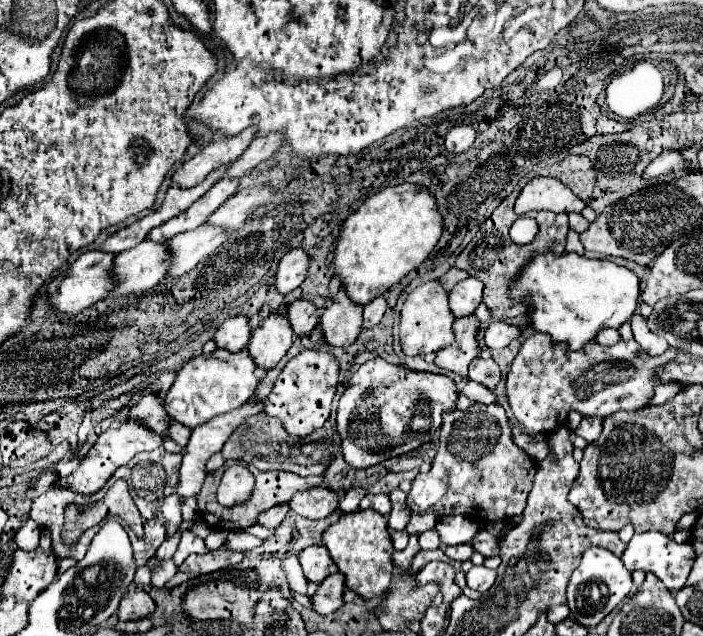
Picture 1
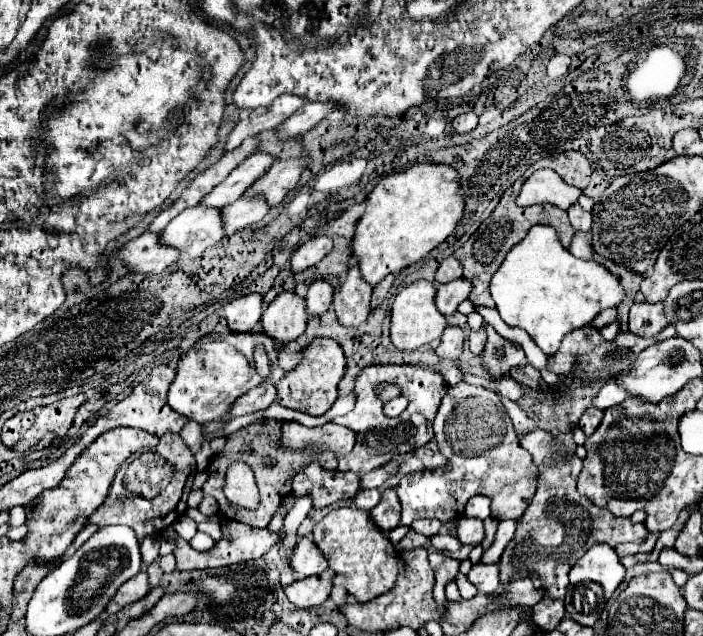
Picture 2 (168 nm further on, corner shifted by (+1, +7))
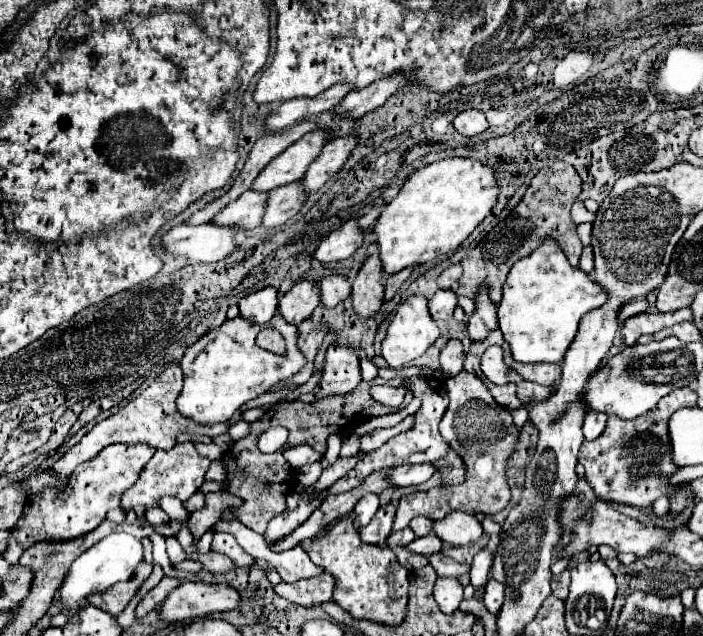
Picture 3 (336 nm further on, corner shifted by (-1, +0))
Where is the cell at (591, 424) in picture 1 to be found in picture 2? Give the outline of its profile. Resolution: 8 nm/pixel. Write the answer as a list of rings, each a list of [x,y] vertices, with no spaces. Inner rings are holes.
[[[590,407],[590,409],[586,409],[584,413],[582,413],[582,417],[580,417],[580,427],[582,427],[582,431],[586,433],[586,435],[592,435],[594,431],[596,431],[596,427],[600,425],[600,421],[602,421],[602,409],[596,409],[596,407]]]

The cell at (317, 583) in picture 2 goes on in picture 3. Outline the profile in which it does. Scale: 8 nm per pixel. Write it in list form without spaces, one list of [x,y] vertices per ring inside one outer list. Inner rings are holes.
[[[320,574],[314,578],[306,578],[306,580],[298,580],[294,584],[286,584],[280,582],[274,586],[276,594],[286,598],[288,602],[312,608],[312,606],[320,606],[324,602],[332,600],[332,590],[334,590],[334,578],[330,574]]]

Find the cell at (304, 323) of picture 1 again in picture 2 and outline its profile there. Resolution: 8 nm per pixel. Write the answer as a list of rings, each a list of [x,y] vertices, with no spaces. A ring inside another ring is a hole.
[[[324,279],[314,281],[308,289],[308,295],[306,295],[308,313],[310,315],[324,315],[332,303],[332,293],[334,293],[334,287],[328,281],[324,281]]]

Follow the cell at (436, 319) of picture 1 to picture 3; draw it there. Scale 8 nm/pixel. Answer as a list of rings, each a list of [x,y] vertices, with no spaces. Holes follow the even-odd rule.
[[[414,294],[408,296],[392,316],[392,324],[388,326],[388,334],[382,342],[382,356],[390,364],[390,368],[400,368],[404,364],[410,364],[412,360],[420,358],[440,336],[440,328],[434,322],[434,318],[428,312],[428,300],[426,296]]]

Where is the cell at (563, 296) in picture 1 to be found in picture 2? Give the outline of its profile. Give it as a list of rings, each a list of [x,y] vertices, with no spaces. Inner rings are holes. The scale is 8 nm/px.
[[[534,225],[528,235],[516,247],[510,249],[508,257],[492,277],[490,291],[504,323],[510,327],[524,329],[546,355],[554,355],[558,351],[566,333],[588,325],[602,309],[616,307],[624,299],[624,289],[610,271],[606,271],[596,261],[576,259],[568,249],[560,245],[556,229],[548,225]]]

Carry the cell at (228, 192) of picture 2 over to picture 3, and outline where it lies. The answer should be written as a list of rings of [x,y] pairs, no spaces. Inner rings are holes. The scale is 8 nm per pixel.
[[[326,128],[314,130],[300,140],[296,140],[292,146],[288,146],[282,154],[278,154],[254,180],[252,188],[254,192],[270,192],[278,186],[290,184],[300,180],[302,172],[306,172],[310,160],[318,156],[322,146],[326,144]]]

